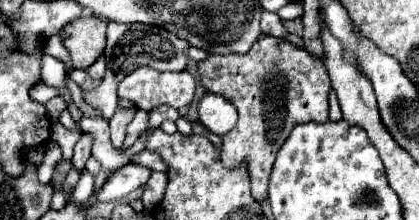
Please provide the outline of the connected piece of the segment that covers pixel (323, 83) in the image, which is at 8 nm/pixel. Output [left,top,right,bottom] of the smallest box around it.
[198,33,332,201]

